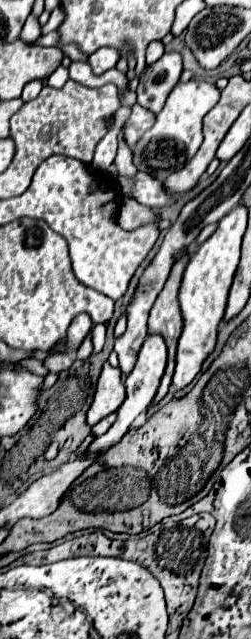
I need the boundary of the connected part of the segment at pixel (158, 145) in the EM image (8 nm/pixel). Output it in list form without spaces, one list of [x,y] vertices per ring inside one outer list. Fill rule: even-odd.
[[[200,79],[178,83],[168,95],[164,109],[156,115],[154,125],[132,147],[136,169],[142,173],[150,173],[158,181],[164,181],[170,173],[182,169],[202,145],[202,119],[218,103],[218,97],[220,91],[212,83]]]

